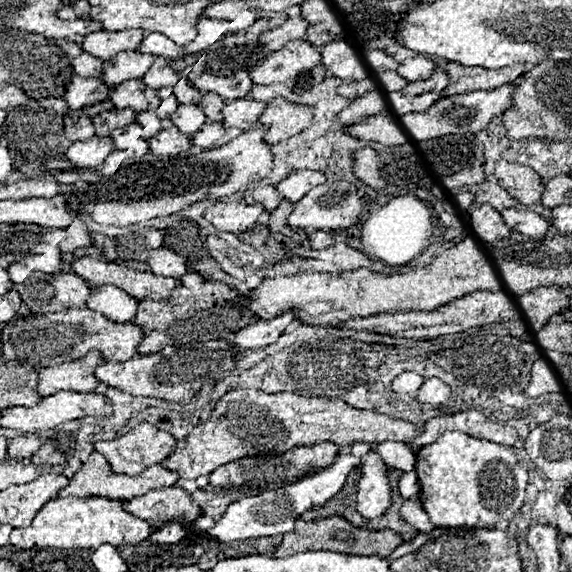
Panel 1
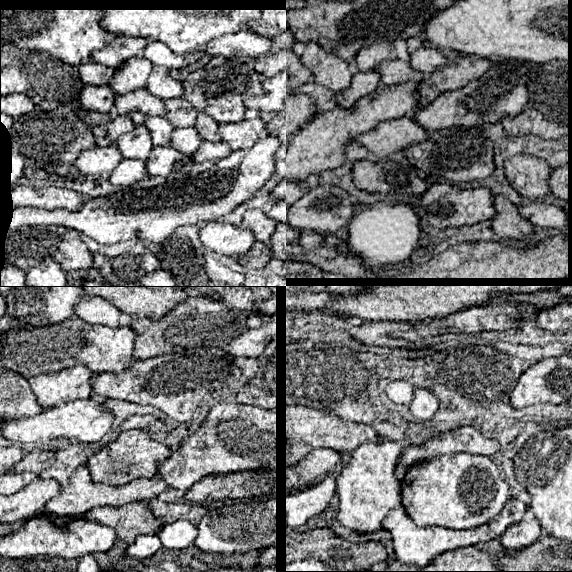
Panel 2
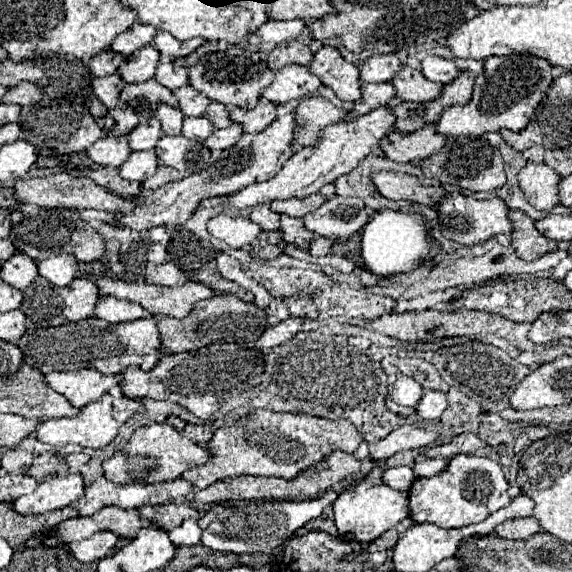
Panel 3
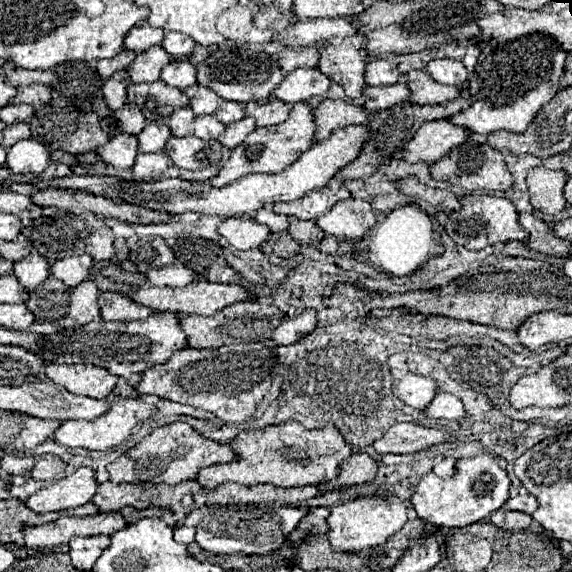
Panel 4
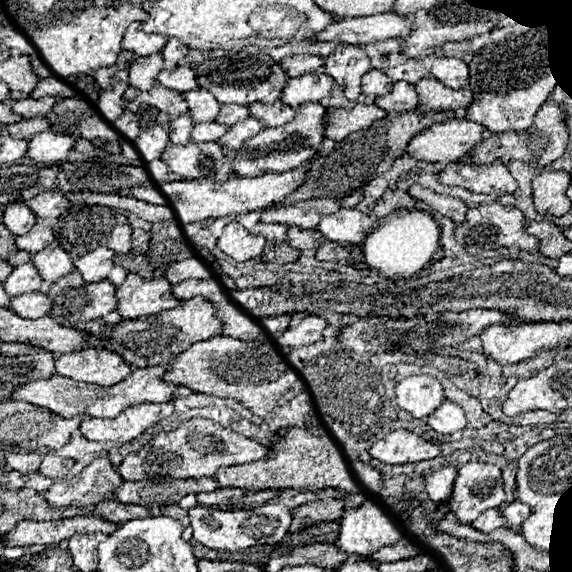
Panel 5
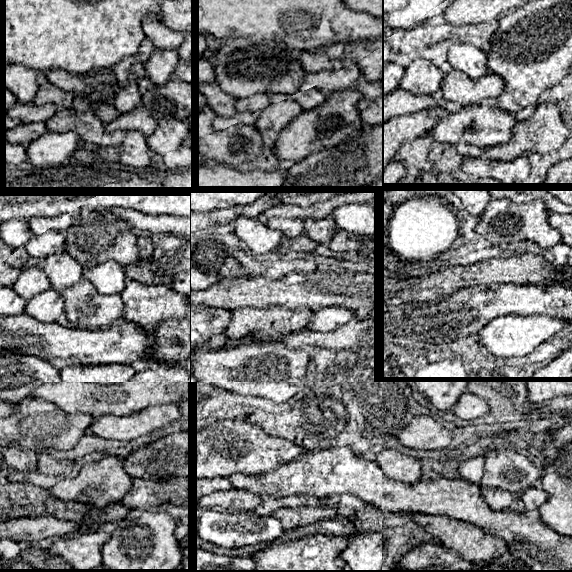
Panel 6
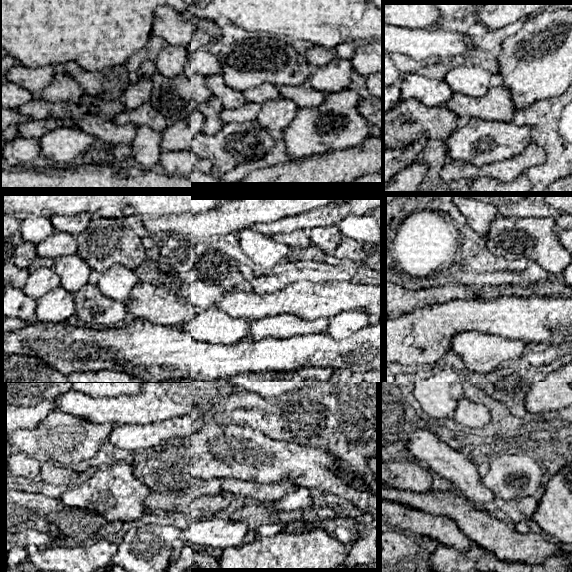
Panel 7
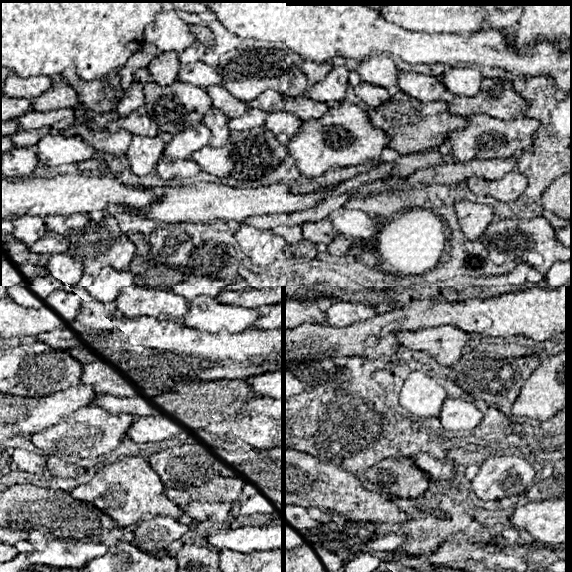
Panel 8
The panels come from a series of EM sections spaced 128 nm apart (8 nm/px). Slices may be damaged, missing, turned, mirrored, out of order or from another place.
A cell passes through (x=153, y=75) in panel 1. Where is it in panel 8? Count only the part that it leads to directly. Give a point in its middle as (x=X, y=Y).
(x=199, y=73)

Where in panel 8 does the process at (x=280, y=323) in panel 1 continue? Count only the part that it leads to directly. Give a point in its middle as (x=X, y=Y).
(x=340, y=314)

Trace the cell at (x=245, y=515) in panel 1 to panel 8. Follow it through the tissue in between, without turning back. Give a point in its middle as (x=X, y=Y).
(x=250, y=539)

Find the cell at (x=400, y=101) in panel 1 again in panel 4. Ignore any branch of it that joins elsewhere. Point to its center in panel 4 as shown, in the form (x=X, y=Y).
(x=313, y=170)

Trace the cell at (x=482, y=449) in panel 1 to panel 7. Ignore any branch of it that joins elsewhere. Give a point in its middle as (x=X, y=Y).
(x=512, y=477)

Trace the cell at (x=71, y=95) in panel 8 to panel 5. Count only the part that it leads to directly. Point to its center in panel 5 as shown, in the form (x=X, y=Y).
(x=48, y=87)

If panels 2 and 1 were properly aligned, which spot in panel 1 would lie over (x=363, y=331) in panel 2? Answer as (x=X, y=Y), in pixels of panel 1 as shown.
(x=377, y=321)

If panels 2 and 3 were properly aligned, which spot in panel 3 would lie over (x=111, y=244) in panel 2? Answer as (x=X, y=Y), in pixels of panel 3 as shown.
(x=111, y=234)

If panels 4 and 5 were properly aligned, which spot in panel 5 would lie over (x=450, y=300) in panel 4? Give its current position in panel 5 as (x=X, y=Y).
(x=443, y=305)

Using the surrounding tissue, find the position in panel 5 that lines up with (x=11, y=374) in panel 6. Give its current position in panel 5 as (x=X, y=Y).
(x=12, y=367)

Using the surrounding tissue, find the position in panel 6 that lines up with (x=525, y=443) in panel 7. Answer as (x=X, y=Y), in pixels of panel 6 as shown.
(x=531, y=436)

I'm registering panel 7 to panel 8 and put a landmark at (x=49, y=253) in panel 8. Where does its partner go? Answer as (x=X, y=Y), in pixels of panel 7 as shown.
(x=65, y=252)

